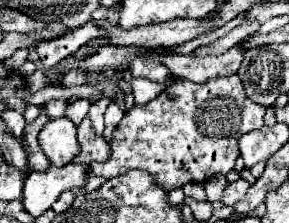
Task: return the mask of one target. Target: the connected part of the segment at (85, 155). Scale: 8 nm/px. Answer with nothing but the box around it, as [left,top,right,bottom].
[73,118,111,166]

